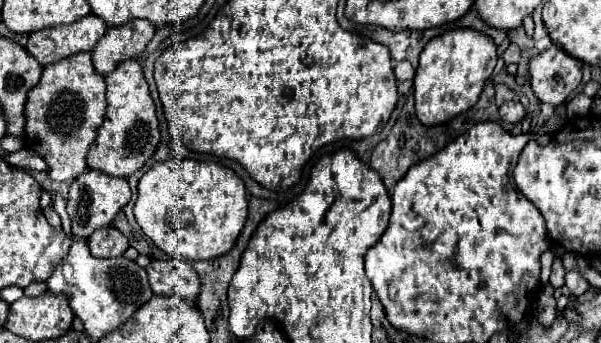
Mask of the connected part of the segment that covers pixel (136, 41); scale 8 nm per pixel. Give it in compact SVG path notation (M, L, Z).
M129 20L123 26L111 26L93 48L93 64L99 74L111 72L119 62L137 58L155 34L149 20Z

